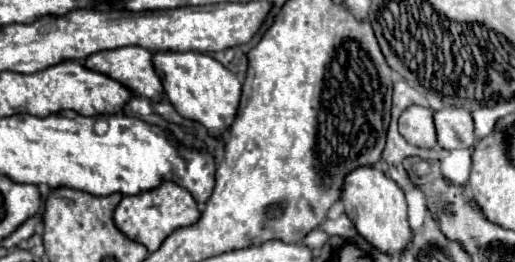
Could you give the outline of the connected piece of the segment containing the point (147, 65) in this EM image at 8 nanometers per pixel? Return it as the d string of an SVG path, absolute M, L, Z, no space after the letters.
M120 47L94 53L86 59L86 67L122 83L136 97L148 101L162 101L164 97L162 81L154 71L152 53L144 47Z

